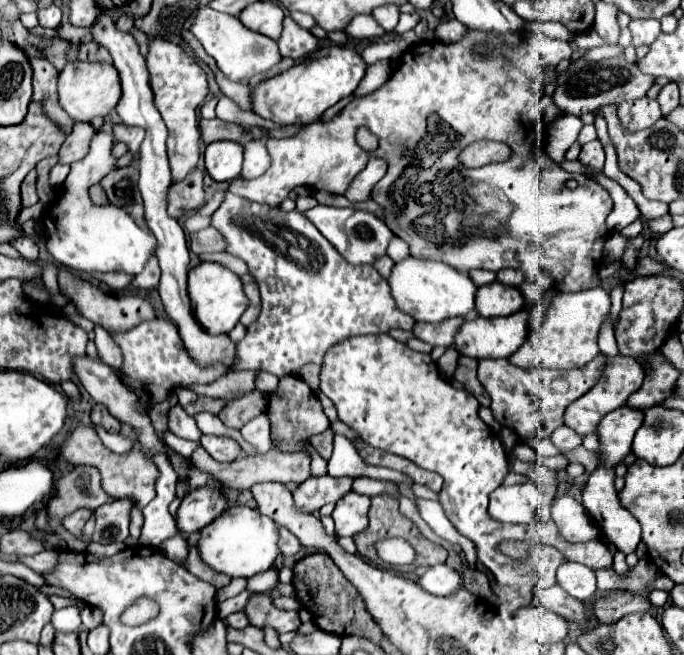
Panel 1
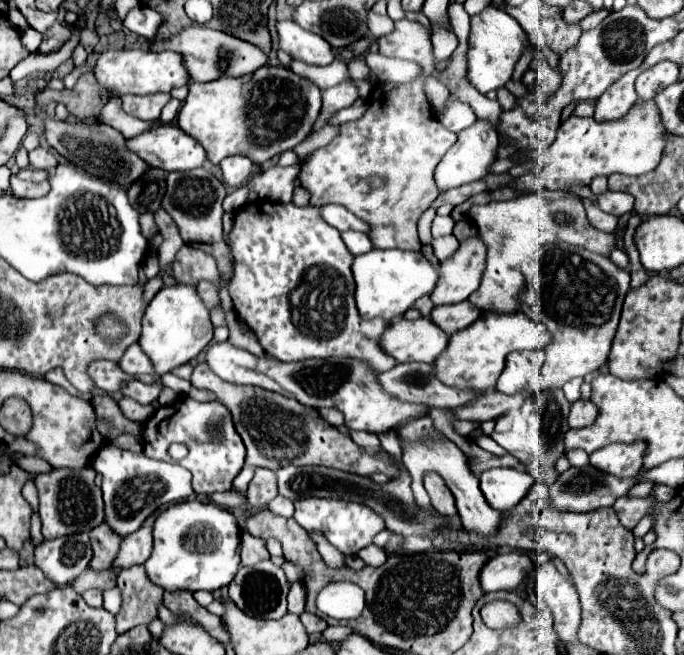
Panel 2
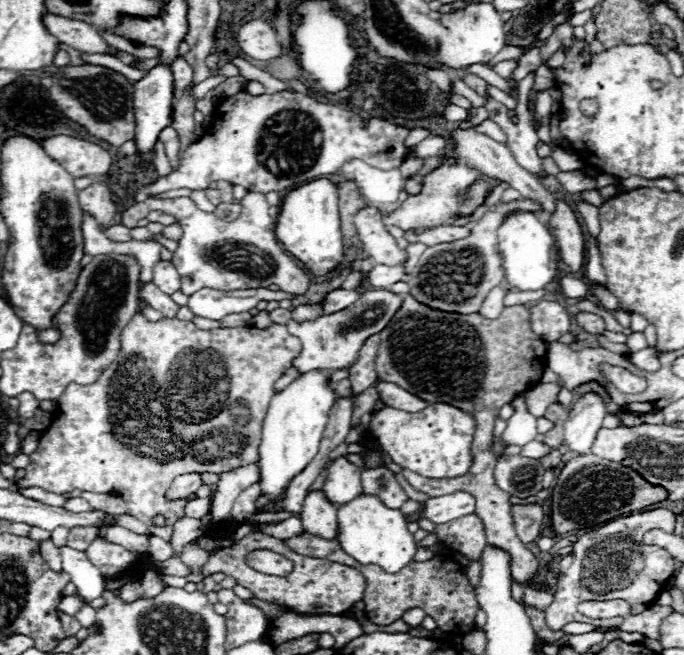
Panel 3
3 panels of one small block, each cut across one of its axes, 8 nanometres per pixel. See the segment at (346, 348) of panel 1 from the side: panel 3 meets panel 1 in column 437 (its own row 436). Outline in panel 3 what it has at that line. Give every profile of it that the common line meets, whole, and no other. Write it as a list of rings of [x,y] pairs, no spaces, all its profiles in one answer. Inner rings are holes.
[[[428,404],[428,408],[408,414],[396,408],[384,408],[380,412],[372,412],[372,420],[364,430],[364,436],[380,446],[380,450],[364,448],[360,454],[364,458],[366,468],[384,466],[382,454],[388,454],[394,464],[400,468],[412,470],[424,478],[454,478],[468,472],[472,458],[470,458],[470,444],[476,430],[474,418],[450,404]]]

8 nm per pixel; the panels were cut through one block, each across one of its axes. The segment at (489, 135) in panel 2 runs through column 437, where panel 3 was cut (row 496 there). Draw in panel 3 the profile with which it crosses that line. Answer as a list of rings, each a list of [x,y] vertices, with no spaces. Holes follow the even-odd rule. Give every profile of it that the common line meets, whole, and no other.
[[[182,474],[172,482],[172,488],[168,490],[168,498],[184,498],[192,492],[196,492],[202,486],[202,474]]]

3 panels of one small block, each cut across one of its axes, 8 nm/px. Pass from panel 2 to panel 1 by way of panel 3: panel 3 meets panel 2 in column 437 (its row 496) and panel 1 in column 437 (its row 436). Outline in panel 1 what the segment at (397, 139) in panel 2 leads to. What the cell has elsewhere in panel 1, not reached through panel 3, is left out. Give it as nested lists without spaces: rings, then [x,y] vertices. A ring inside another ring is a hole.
[[[466,28],[464,38],[450,44],[416,44],[402,56],[402,66],[390,76],[388,82],[368,96],[354,98],[330,122],[312,122],[294,138],[268,138],[266,148],[270,152],[272,164],[264,176],[256,180],[232,180],[228,190],[266,206],[282,204],[288,198],[288,192],[296,186],[344,194],[352,178],[366,168],[370,158],[370,152],[362,150],[354,138],[356,128],[366,126],[380,140],[380,148],[372,154],[388,162],[388,172],[374,186],[372,200],[384,208],[384,222],[396,236],[408,242],[412,256],[440,260],[462,272],[474,268],[492,272],[514,268],[526,274],[526,282],[534,282],[540,272],[546,272],[552,278],[554,288],[560,292],[596,288],[600,284],[598,266],[602,260],[604,242],[608,238],[606,218],[614,208],[612,198],[600,184],[588,180],[586,176],[580,176],[576,190],[568,190],[564,182],[570,180],[572,174],[564,172],[550,158],[542,166],[540,158],[524,146],[526,136],[520,124],[520,112],[524,112],[526,104],[536,104],[544,92],[548,66],[558,66],[560,60],[570,60],[570,56],[572,46],[568,42],[552,40],[540,32],[524,32],[518,46],[508,46],[494,34],[482,36],[482,32],[474,28]],[[482,42],[490,44],[490,56],[474,58],[470,48]],[[476,140],[506,142],[512,148],[512,158],[490,164],[490,168],[468,170],[458,162],[458,154]]]

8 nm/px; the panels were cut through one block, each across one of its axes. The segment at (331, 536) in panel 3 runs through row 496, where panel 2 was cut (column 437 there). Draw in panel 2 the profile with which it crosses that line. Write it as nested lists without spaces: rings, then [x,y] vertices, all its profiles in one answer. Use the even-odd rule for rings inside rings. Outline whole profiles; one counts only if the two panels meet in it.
[[[464,300],[460,304],[450,304],[450,306],[434,306],[430,312],[432,322],[438,328],[444,328],[444,332],[448,332],[448,334],[468,328],[478,316],[480,316],[480,310],[474,304],[470,304],[468,300]]]

